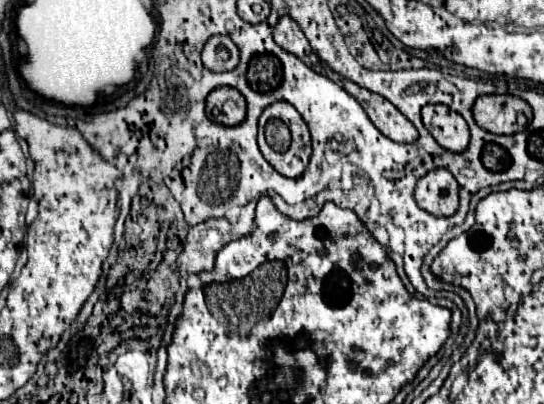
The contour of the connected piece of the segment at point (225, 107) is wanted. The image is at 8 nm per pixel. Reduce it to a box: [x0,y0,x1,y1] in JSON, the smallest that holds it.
[207,87,245,125]

